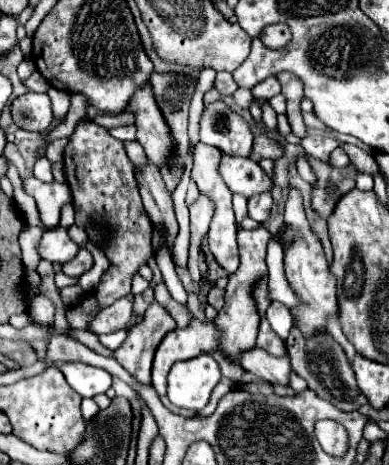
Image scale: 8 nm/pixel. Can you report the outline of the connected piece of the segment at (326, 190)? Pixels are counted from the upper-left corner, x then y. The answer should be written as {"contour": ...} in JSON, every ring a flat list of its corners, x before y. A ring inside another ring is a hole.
{"contour":[[309,157,309,163,317,175,317,185,313,187,313,209,327,219,335,209,335,203,355,187,355,179,359,171,353,165,347,167,333,167,329,163,321,163]]}

